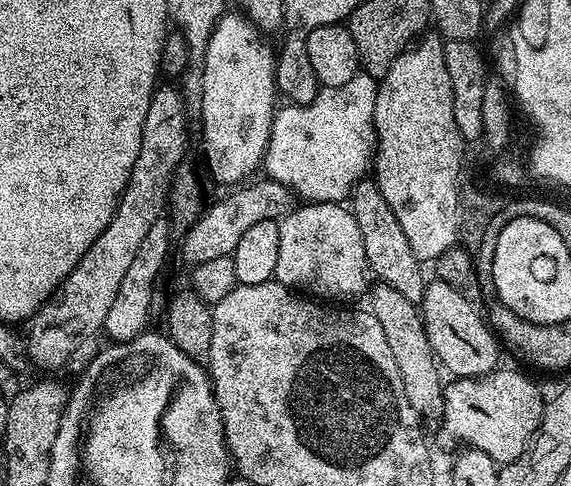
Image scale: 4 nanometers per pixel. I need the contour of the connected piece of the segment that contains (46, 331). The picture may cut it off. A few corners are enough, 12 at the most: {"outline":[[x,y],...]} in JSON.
{"outline":[[156,86],[115,215],[30,320],[26,354],[59,367],[99,335],[169,203],[185,96]]}

